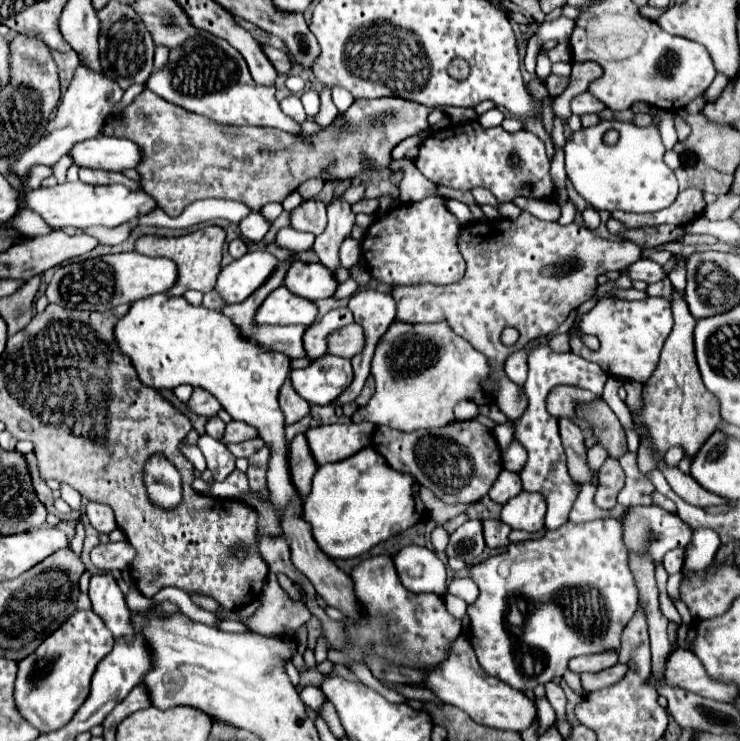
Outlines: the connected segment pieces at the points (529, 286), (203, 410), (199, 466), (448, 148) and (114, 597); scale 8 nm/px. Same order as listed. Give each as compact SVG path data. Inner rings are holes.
M522 212L516 220L488 220L482 224L470 224L462 230L460 236L460 252L466 260L466 274L460 282L450 286L436 284L420 284L420 286L396 286L392 296L396 300L396 318L402 322L448 322L448 326L468 340L476 350L480 350L490 364L492 380L498 384L496 404L508 418L520 418L526 410L526 396L520 394L520 388L512 384L502 366L508 354L524 348L524 344L532 338L554 334L556 328L566 320L566 316L590 300L596 288L596 278L608 270L624 270L632 262L642 258L644 248L630 240L602 240L594 232L584 226L568 224L560 226L558 222L544 222L534 218L528 212ZM506 326L514 326L520 332L520 338L514 346L504 346L500 342L500 334Z
M194 390L188 404L196 414L204 414L204 416L212 416L216 410L216 398L212 398L212 394L208 394L206 390Z
M182 440L182 442L180 442L180 452L194 464L196 470L204 472L206 462L204 462L204 456L202 456L202 452L200 452L200 448L198 448L196 444L188 444L186 440Z
M478 122L452 124L444 130L432 132L420 146L416 158L418 170L434 184L442 184L456 190L490 190L498 202L510 202L514 196L528 196L540 200L554 198L554 186L550 180L550 160L544 152L544 144L538 136L526 130L506 132L498 128L482 128ZM512 154L520 158L520 166L512 166Z
M108 572L92 574L90 582L90 600L92 610L104 620L104 624L112 630L114 636L132 636L130 626L130 610L124 606L124 594L120 586L116 586L116 580Z

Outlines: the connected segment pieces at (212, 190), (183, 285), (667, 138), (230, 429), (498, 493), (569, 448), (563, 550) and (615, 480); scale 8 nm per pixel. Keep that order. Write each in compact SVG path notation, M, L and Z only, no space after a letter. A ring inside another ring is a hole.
M148 88L140 92L122 112L118 112L112 120L108 120L102 128L106 136L122 136L140 146L144 150L144 162L136 166L144 192L156 198L156 204L168 216L180 216L182 210L202 198L224 198L224 200L238 200L258 212L268 202L284 202L300 184L312 178L328 180L344 180L356 178L364 170L390 170L392 164L392 148L400 144L404 138L414 136L428 128L428 114L432 108L420 106L412 100L400 98L376 98L376 100L354 100L354 104L342 112L332 124L322 128L320 132L304 138L292 138L292 134L284 134L284 130L270 130L270 128L232 128L232 126L218 126L204 116L192 114L180 106L174 106L152 94Z
M204 226L196 232L178 236L178 238L168 238L168 236L150 236L144 234L136 240L136 252L144 256L166 256L176 262L178 266L178 280L172 290L168 290L170 296L182 296L186 290L200 290L200 292L210 292L214 288L216 276L220 272L220 260L222 260L222 250L226 242L226 230L222 226Z
M658 110L656 116L658 116L658 132L662 136L662 142L668 150L672 150L674 144L678 142L676 126L674 126L674 114L670 110Z
M230 422L228 426L226 426L226 432L224 432L224 444L228 444L228 442L244 442L244 440L248 440L248 438L256 438L258 436L258 430L254 428L254 426L248 426L248 424L244 424L244 422Z
M502 470L498 480L494 482L492 490L490 490L490 498L498 504L504 504L508 502L510 498L514 498L516 494L522 492L522 482L520 482L520 476L516 472L510 472L510 470Z
M558 418L560 422L560 436L568 456L568 472L576 482L592 480L590 468L586 466L586 448L584 448L584 434L570 418Z
M614 518L592 520L584 524L568 522L542 538L510 544L506 552L490 556L470 568L470 578L480 588L480 596L468 606L470 644L486 674L500 678L512 688L524 692L538 684L560 678L574 656L596 654L620 648L620 632L636 612L636 582L628 570L628 550L622 542L620 522ZM512 612L522 614L522 626L512 626Z
M608 458L598 472L598 492L594 496L596 506L610 510L616 506L616 496L624 488L624 472L620 470L618 460Z

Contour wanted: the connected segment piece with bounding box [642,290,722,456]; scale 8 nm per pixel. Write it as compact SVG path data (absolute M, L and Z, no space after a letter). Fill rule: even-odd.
M674 290L672 294L672 312L674 312L674 328L662 348L660 364L652 374L650 382L644 384L644 412L642 420L650 430L652 444L658 452L666 452L672 446L684 446L686 454L694 456L700 446L710 438L714 430L720 426L720 408L714 394L706 390L700 382L700 370L696 366L696 354L692 350L692 326L696 320L692 318L684 296Z

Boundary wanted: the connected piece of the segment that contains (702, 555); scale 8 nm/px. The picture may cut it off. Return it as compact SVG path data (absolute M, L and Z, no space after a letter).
M694 530L694 536L684 550L684 568L682 568L684 578L692 572L700 572L708 568L720 544L722 542L714 530Z

